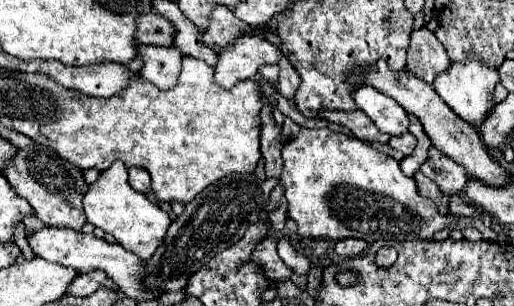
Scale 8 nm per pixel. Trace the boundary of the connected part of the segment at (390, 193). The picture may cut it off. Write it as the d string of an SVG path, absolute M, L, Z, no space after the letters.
M301 128L301 132L283 146L283 174L281 184L285 186L285 198L289 202L289 216L299 226L299 236L303 238L361 238L365 242L375 240L431 240L435 232L447 228L453 222L453 216L443 216L431 204L431 200L419 196L417 184L413 178L403 176L399 162L369 144L363 144L357 138L347 138L329 128Z

